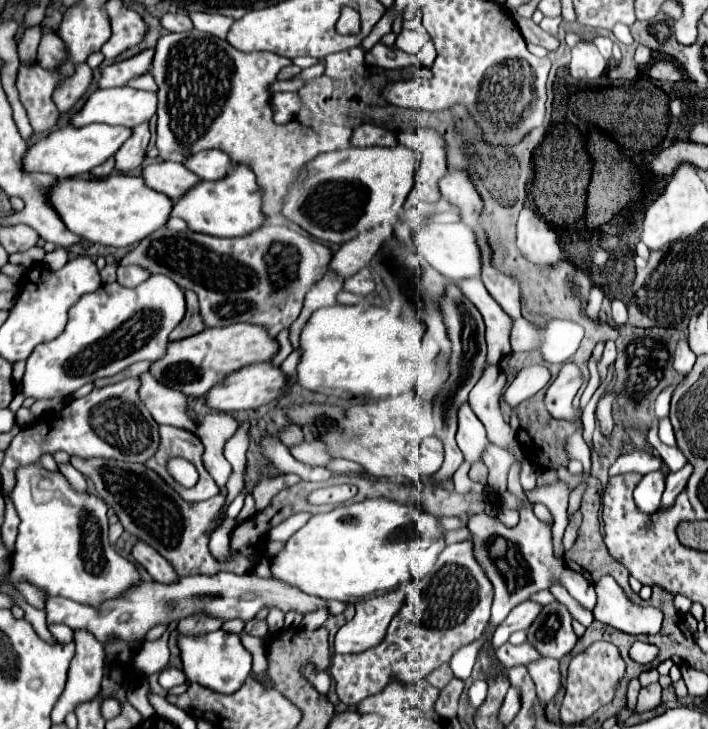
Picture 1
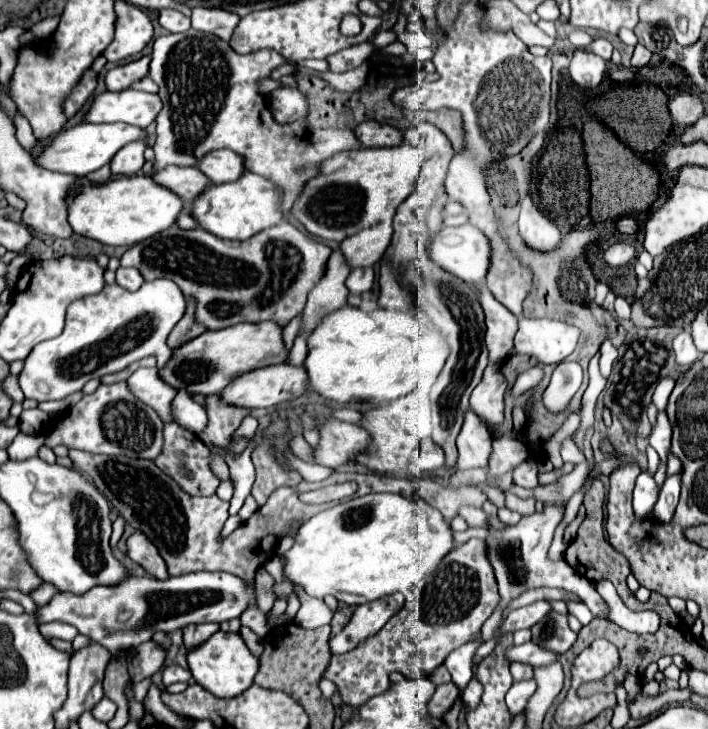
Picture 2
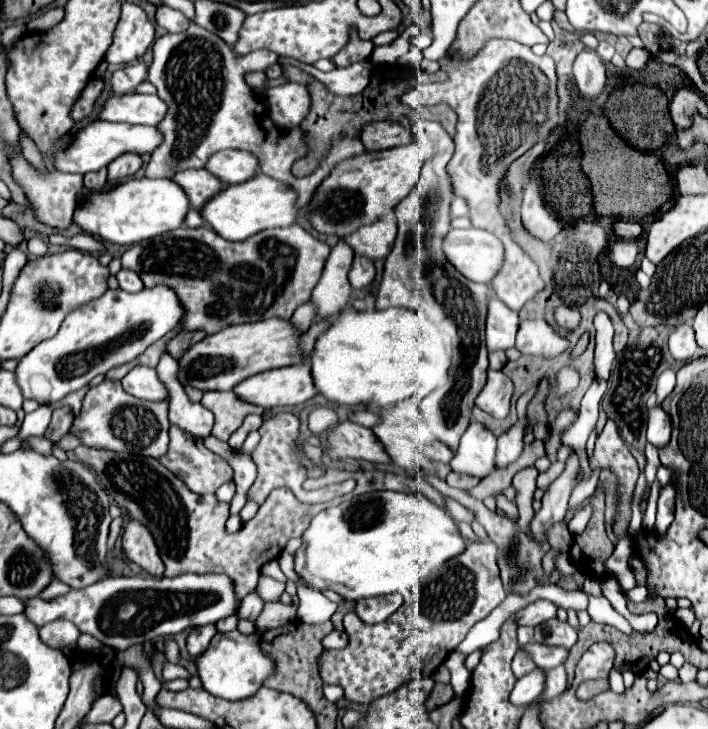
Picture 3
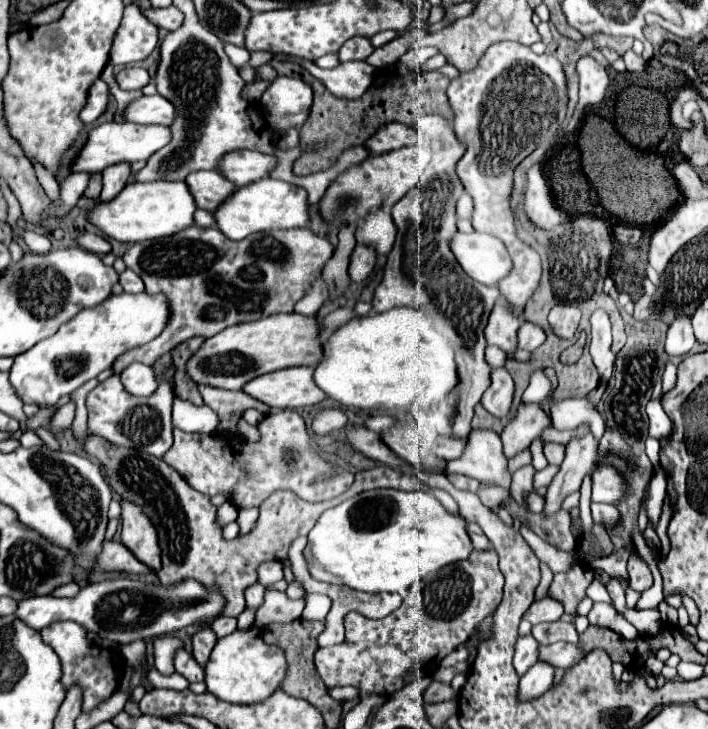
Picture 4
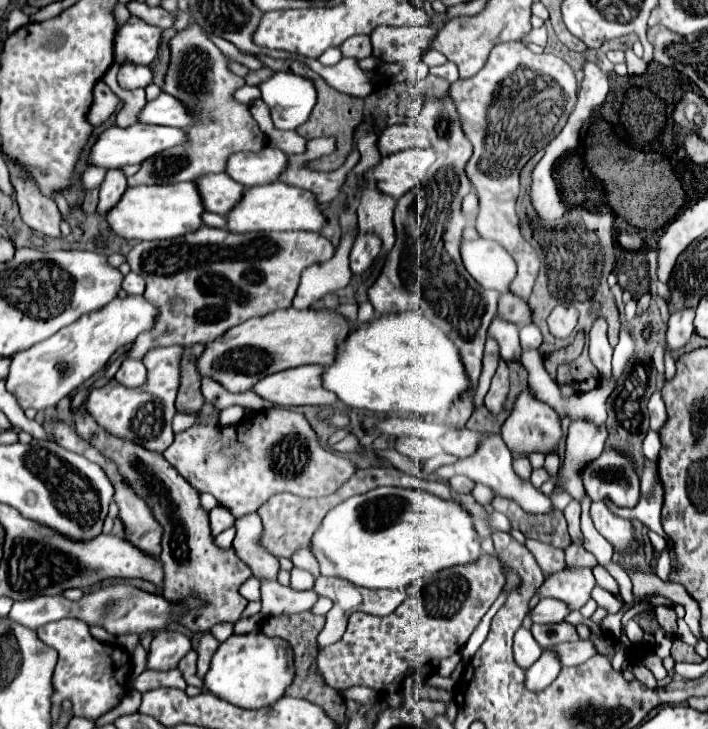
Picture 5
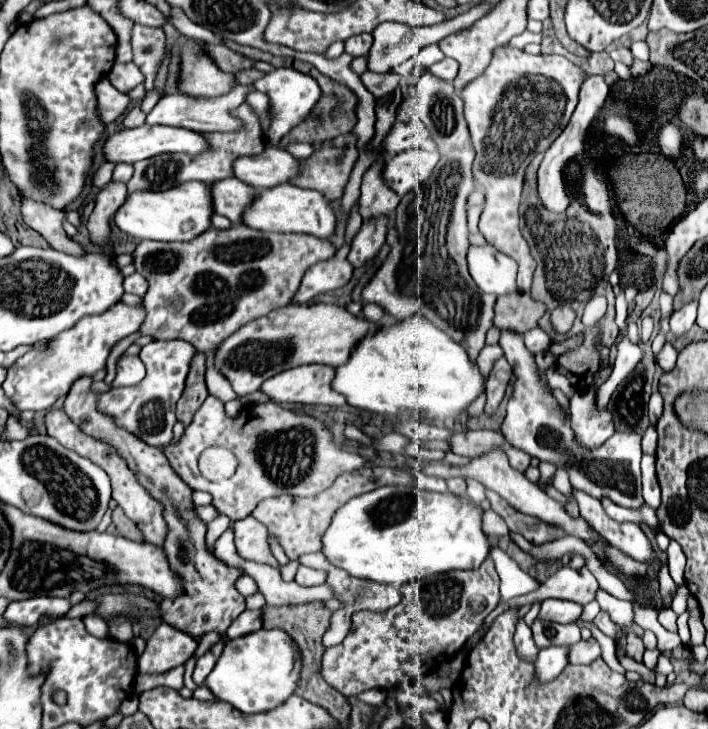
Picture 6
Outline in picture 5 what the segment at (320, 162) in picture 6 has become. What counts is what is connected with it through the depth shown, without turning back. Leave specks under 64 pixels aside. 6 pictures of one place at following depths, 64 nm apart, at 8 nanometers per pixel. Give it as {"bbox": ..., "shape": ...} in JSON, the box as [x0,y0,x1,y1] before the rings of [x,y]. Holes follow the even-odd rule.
{"bbox":[280,150,360,204],"shape":[[[352,150],[348,154],[346,162],[338,170],[318,172],[318,170],[306,168],[308,160],[304,160],[304,154],[290,156],[288,170],[284,172],[284,176],[280,180],[286,182],[286,184],[292,184],[292,186],[298,186],[298,188],[314,192],[318,202],[326,204],[326,202],[332,202],[332,200],[336,200],[340,196],[340,188],[342,188],[346,176],[348,176],[348,172],[358,162],[358,158],[360,158],[358,150]]]}

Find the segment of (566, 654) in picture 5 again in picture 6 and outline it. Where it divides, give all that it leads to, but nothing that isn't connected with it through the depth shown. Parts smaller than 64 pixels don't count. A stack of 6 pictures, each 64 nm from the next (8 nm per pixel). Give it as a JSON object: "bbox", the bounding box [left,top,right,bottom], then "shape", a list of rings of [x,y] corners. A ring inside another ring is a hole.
{"bbox":[570,638,602,664],"shape":[[[590,638],[588,642],[578,642],[570,646],[570,664],[592,664],[602,656],[600,644]]]}

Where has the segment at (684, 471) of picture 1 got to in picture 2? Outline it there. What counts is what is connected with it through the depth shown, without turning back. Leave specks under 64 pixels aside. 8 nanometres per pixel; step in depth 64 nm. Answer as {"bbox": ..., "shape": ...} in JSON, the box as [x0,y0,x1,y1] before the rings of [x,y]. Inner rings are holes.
{"bbox":[654,474,680,524],"shape":[[[674,474],[674,476],[666,478],[664,486],[660,488],[658,502],[654,506],[654,518],[660,524],[668,524],[672,520],[674,508],[678,504],[678,496],[680,496],[680,474]]]}

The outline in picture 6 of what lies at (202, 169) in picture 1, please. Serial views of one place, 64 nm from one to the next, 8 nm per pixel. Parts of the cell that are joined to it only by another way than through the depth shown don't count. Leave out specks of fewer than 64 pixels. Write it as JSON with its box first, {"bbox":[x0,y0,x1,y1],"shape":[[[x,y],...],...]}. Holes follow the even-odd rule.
{"bbox":[234,146,300,190],"shape":[[[266,146],[266,150],[258,156],[244,156],[234,162],[234,176],[260,190],[288,184],[300,172],[300,160],[276,146]]]}

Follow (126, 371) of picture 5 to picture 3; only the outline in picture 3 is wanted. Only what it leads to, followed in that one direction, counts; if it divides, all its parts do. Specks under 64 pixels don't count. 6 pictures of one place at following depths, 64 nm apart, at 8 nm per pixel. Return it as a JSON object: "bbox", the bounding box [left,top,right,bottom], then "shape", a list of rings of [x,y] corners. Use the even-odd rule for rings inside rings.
{"bbox":[122,366,168,400],"shape":[[[134,366],[122,378],[122,386],[128,394],[142,400],[164,400],[168,396],[164,384],[156,376],[156,370],[150,366]]]}

